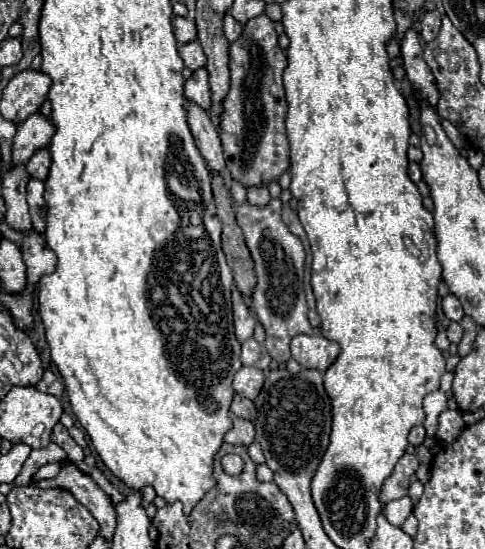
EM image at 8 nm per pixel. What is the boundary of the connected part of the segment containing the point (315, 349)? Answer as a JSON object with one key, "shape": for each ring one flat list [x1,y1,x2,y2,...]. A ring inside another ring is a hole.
{"shape":[[297,335,291,341,291,355,305,369,317,369,323,373,339,353,339,343,329,341,323,335]]}

